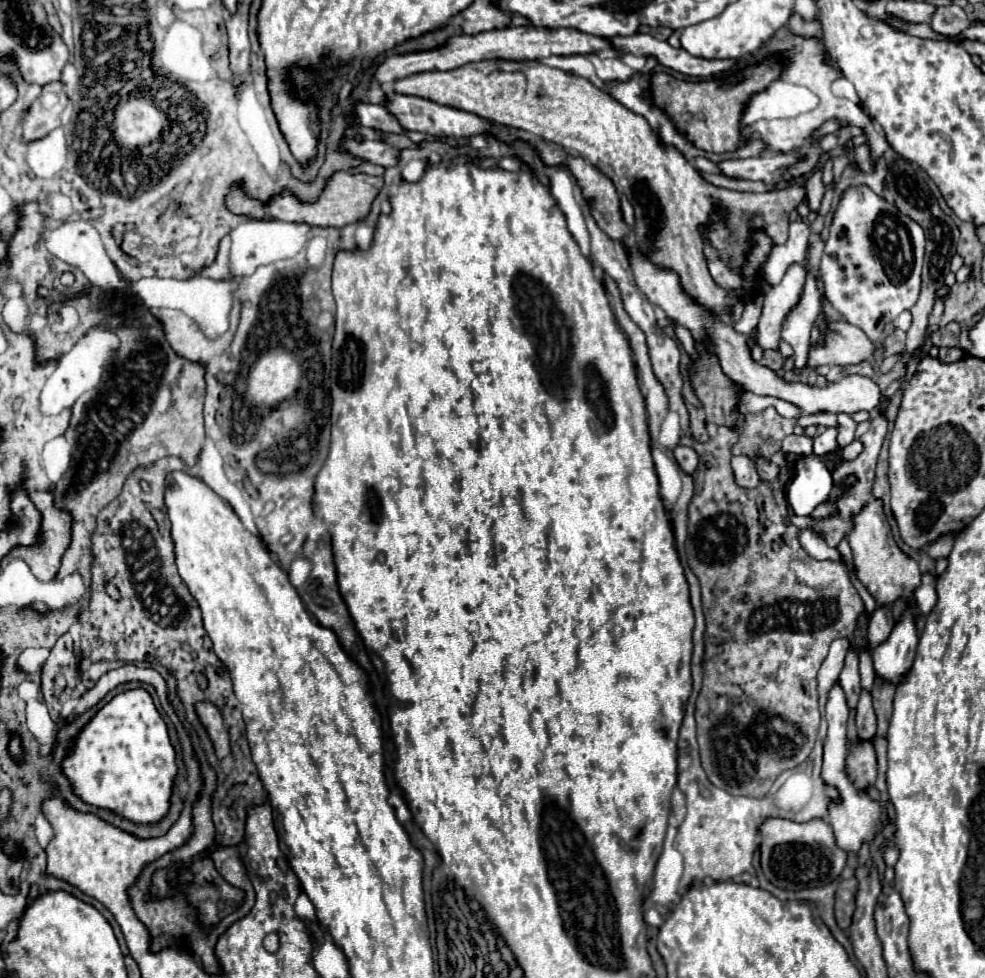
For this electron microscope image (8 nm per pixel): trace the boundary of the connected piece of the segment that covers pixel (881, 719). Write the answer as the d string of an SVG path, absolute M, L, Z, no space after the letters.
M875 678L873 690L873 708L877 714L877 738L885 738L889 730L889 720L893 716L893 698L895 698L895 688L891 684L885 684L885 680Z

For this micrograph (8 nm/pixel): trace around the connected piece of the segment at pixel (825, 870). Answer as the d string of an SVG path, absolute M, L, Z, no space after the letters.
M767 818L759 826L759 834L759 860L763 874L781 890L803 890L829 884L829 880L835 880L845 866L847 854L841 848L837 848L833 828L821 818L813 818L803 824L789 818Z

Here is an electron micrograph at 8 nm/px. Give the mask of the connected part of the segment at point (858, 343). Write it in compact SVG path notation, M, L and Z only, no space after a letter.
M833 322L827 328L825 346L809 350L809 366L859 364L869 360L877 348L881 348L881 340L871 340L861 328L849 322Z

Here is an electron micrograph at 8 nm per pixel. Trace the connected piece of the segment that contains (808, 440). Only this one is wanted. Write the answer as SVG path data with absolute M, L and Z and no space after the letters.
M817 426L817 434L814 437L791 434L782 441L781 450L786 453L810 454L813 452L813 442L819 434L826 430L824 426Z

